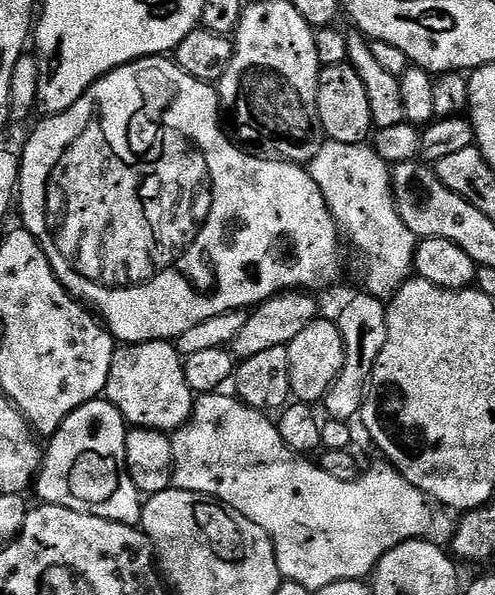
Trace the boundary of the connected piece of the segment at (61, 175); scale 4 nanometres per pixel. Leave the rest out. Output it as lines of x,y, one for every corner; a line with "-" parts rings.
169,58
137,59
134,63
125,63
123,67
109,71
67,111
43,118
43,123
31,133
26,148
20,151
16,203
22,206
21,226
38,238
56,277
67,291
97,312
119,344
169,340
170,331
181,333
192,325
200,325
200,321
208,321
208,317
253,309
281,292
326,287
336,282
342,271
338,224
324,201
324,193
320,193
316,181
312,181
309,170
297,163
247,153
224,127
222,132
218,115
220,119
218,92
211,84
188,77
188,73
180,70
178,64

